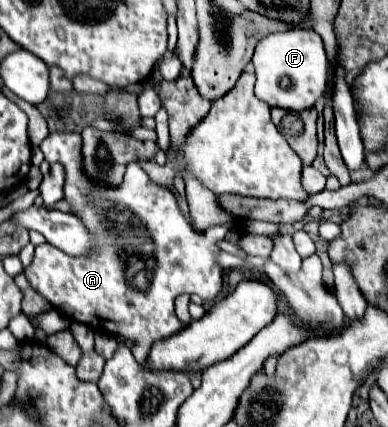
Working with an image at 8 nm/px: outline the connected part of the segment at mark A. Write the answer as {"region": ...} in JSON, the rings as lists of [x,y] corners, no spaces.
{"region":[[[54,132],[42,140],[40,150],[44,152],[44,159],[48,162],[64,164],[64,200],[72,208],[76,208],[76,216],[106,216],[106,234],[96,236],[96,254],[84,258],[72,258],[70,254],[64,254],[62,250],[56,250],[52,244],[44,242],[36,246],[34,258],[30,266],[24,268],[24,274],[38,294],[42,294],[54,308],[62,310],[66,316],[72,316],[72,320],[86,320],[94,330],[120,334],[126,340],[136,340],[134,358],[138,362],[144,362],[152,342],[172,336],[182,328],[180,320],[174,314],[174,298],[178,294],[198,294],[204,301],[214,301],[220,294],[224,270],[218,264],[218,244],[226,236],[226,226],[214,226],[208,230],[208,234],[194,232],[186,222],[176,196],[170,190],[156,186],[134,162],[128,164],[120,186],[100,184],[92,176],[84,174],[84,158],[80,158],[80,146],[80,134]]]}

